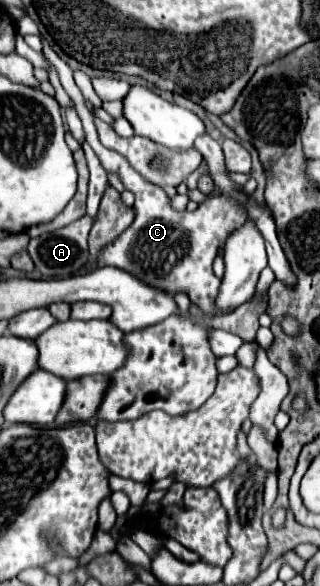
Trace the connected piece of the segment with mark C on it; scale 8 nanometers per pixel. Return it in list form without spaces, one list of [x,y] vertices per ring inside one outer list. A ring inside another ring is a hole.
[[[24,16],[18,22],[18,32],[20,34],[36,34],[36,36],[40,36],[44,56],[58,70],[58,78],[60,78],[62,88],[68,92],[68,96],[76,104],[76,112],[78,112],[78,116],[80,116],[80,120],[84,124],[84,132],[86,132],[88,144],[98,154],[104,170],[108,174],[116,174],[122,180],[124,188],[134,194],[134,206],[132,206],[134,208],[134,222],[114,242],[110,242],[106,246],[106,250],[100,250],[96,264],[90,264],[88,268],[80,270],[78,274],[88,274],[88,272],[92,272],[96,268],[114,266],[114,268],[126,270],[128,274],[136,276],[140,282],[144,282],[144,284],[148,284],[148,286],[152,286],[156,290],[164,290],[166,294],[174,296],[178,292],[186,292],[188,298],[204,314],[214,314],[216,312],[214,304],[216,304],[220,280],[212,272],[212,262],[214,262],[214,258],[218,254],[218,248],[226,242],[226,238],[234,232],[234,228],[238,228],[244,222],[246,206],[242,206],[234,198],[224,198],[222,194],[218,194],[218,196],[206,198],[194,212],[174,210],[170,206],[170,198],[166,196],[166,192],[160,186],[154,186],[154,184],[146,182],[140,174],[134,174],[134,170],[130,170],[130,164],[126,162],[126,158],[122,158],[118,152],[108,150],[108,148],[104,148],[100,144],[92,112],[88,110],[82,92],[74,84],[70,66],[54,52],[54,48],[40,34],[40,30],[32,22],[32,18]],[[172,258],[180,258],[180,260],[172,266]]]

